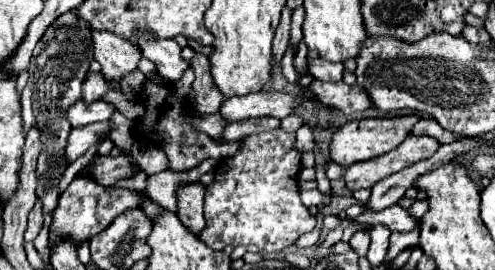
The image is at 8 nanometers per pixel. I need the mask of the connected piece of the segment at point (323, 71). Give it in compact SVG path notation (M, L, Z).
M322 58L316 60L308 60L308 74L316 80L324 80L324 82L338 82L342 80L342 64L336 62L326 62Z

